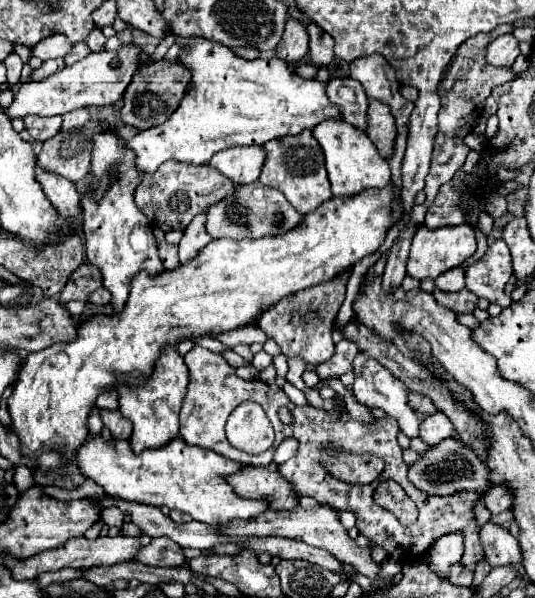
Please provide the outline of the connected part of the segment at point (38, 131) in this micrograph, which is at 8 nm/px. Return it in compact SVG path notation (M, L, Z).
M24 116L24 124L26 124L26 132L40 142L46 142L50 138L54 138L60 128L62 128L62 116Z

